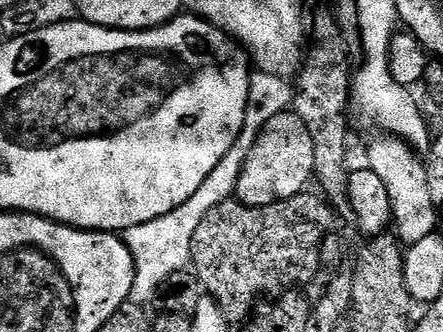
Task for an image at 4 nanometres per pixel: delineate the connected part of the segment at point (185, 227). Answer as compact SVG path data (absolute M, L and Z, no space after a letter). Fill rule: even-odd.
M253 71L248 91L248 109L242 130L238 134L238 138L234 138L234 146L230 146L230 150L226 150L226 158L222 158L222 162L218 162L218 166L214 166L214 170L210 170L210 178L206 178L206 182L202 182L202 186L198 186L198 190L194 194L190 194L190 198L186 198L186 202L182 202L182 206L170 210L170 214L159 216L150 222L142 222L138 226L130 226L122 233L123 242L134 258L134 286L130 297L131 303L141 306L148 306L148 303L151 305L155 301L156 291L162 286L162 282L166 282L166 278L170 278L170 274L183 272L191 265L191 242L194 234L197 233L198 226L202 223L202 218L214 207L218 207L220 203L235 197L238 174L242 174L242 166L246 166L246 158L250 158L250 150L254 150L254 142L258 142L258 134L262 134L262 130L266 126L266 122L270 122L270 118L274 118L279 112L289 111L293 104L294 84L291 79L270 72Z

